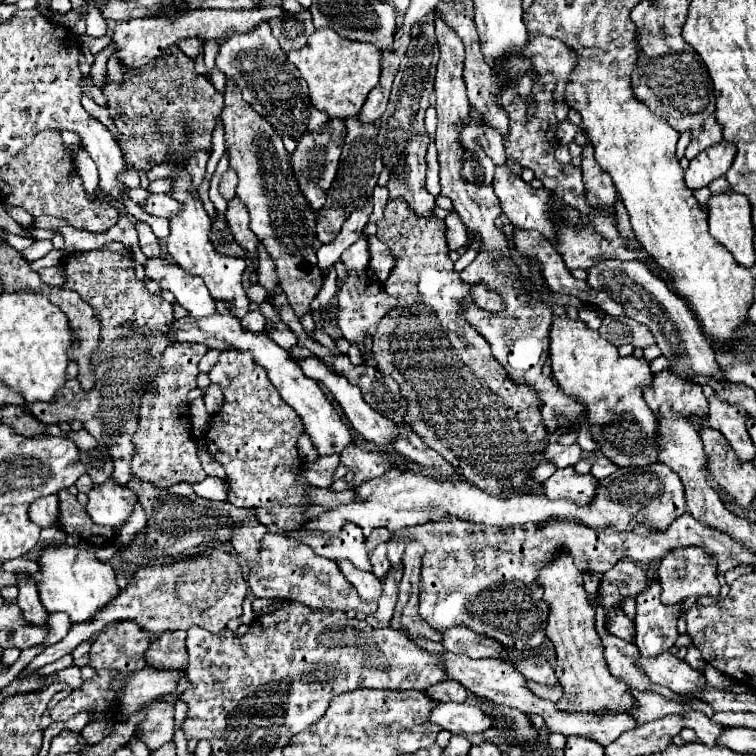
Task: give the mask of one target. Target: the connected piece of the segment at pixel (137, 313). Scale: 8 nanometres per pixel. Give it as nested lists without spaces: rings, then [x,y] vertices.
[[[110,242],[90,251],[80,252],[64,260],[68,282],[62,288],[70,288],[86,300],[100,322],[100,348],[94,356],[96,366],[96,388],[86,392],[80,388],[78,378],[72,378],[60,388],[52,402],[26,404],[26,412],[36,416],[44,424],[80,420],[96,440],[106,444],[114,460],[114,480],[126,486],[130,480],[130,460],[134,456],[132,436],[138,430],[138,408],[146,384],[150,384],[158,370],[160,356],[166,344],[166,328],[172,324],[172,304],[162,300],[158,294],[150,294],[146,282],[134,276],[132,262],[126,258],[130,252],[124,244]]]

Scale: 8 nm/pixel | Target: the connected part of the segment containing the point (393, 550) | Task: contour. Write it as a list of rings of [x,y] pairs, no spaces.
[[[390,540],[388,542],[388,558],[390,558],[392,566],[396,566],[398,562],[402,562],[402,554],[404,554],[404,544]]]

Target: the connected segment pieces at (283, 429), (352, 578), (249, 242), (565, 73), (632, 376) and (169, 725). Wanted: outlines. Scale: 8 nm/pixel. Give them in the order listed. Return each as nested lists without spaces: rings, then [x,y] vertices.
[[[222,352],[218,364],[210,370],[210,380],[222,386],[224,406],[212,416],[206,446],[226,470],[228,502],[238,508],[254,508],[258,520],[274,534],[288,536],[300,530],[308,522],[304,510],[310,506],[306,500],[308,484],[298,482],[302,470],[298,454],[302,422],[278,396],[278,390],[266,376],[266,368],[256,364],[250,352]]]
[[[340,560],[338,568],[342,570],[342,574],[348,578],[348,582],[358,590],[358,594],[362,596],[362,600],[370,600],[376,602],[382,594],[382,584],[380,580],[372,574],[372,572],[364,572],[358,570],[352,562],[348,560]]]
[[[234,196],[230,202],[228,202],[228,210],[226,210],[226,220],[228,220],[228,226],[234,234],[234,240],[246,248],[248,256],[256,256],[256,244],[258,244],[258,238],[254,236],[254,232],[250,232],[248,228],[248,212],[246,212],[246,206],[242,204],[242,200],[238,196]]]
[[[534,34],[534,36],[530,36],[528,44],[522,48],[522,54],[526,54],[530,60],[534,60],[536,70],[540,74],[552,72],[558,78],[558,82],[556,82],[556,100],[564,100],[564,90],[566,90],[566,84],[568,84],[568,76],[570,76],[570,72],[574,70],[574,64],[576,64],[574,52],[570,52],[566,48],[566,44],[562,44],[558,38],[550,38],[550,36],[544,36],[544,34]]]
[[[560,316],[550,328],[550,364],[556,384],[566,394],[576,394],[588,412],[588,424],[602,454],[616,466],[646,466],[656,462],[656,416],[642,398],[642,388],[652,380],[644,358],[620,356],[618,348],[578,318]]]
[[[154,698],[152,702],[142,704],[140,710],[146,710],[146,716],[136,726],[136,732],[148,750],[154,752],[174,736],[174,704],[162,698]]]

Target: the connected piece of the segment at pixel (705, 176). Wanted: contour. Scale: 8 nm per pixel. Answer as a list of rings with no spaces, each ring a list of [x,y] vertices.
[[[726,140],[706,148],[704,152],[700,152],[690,160],[690,166],[686,170],[686,186],[690,190],[698,190],[708,186],[712,180],[724,176],[732,166],[734,156],[736,148]]]

